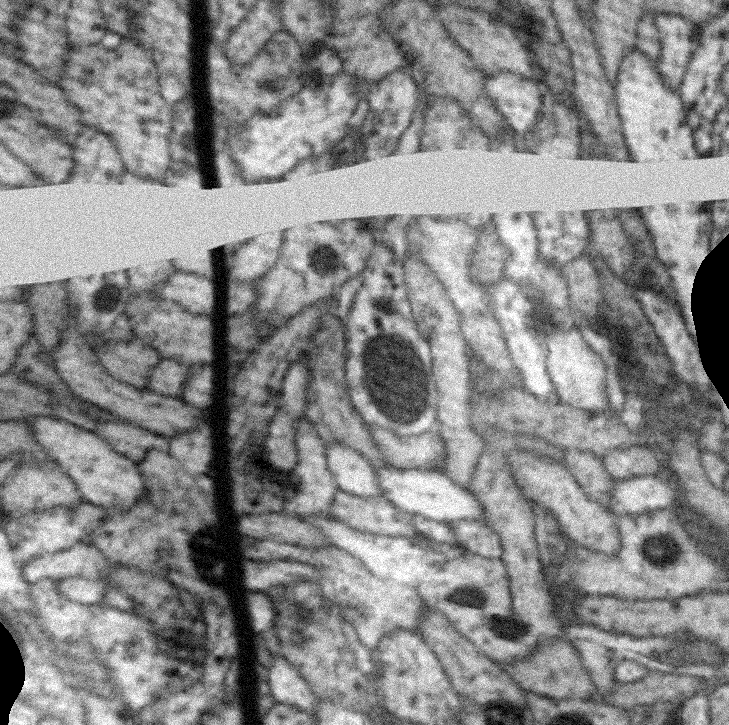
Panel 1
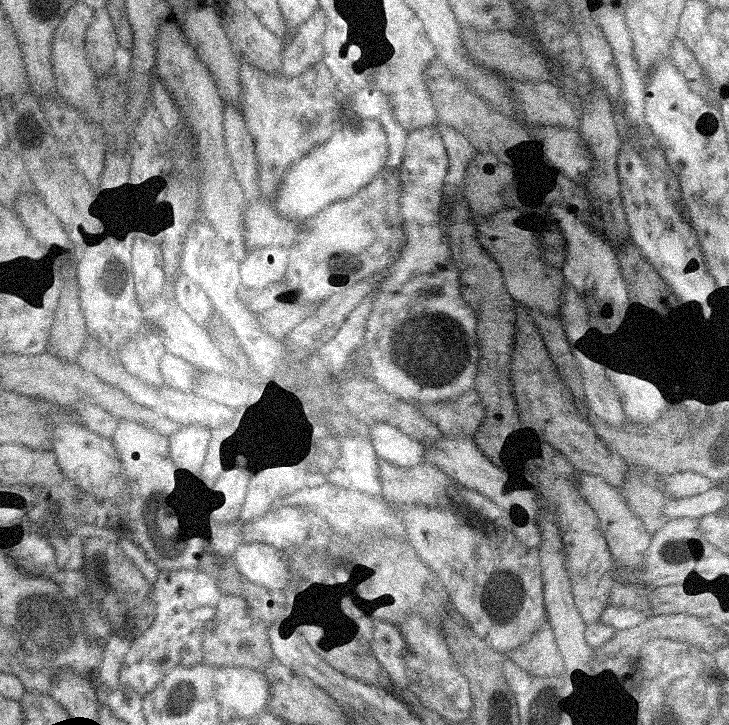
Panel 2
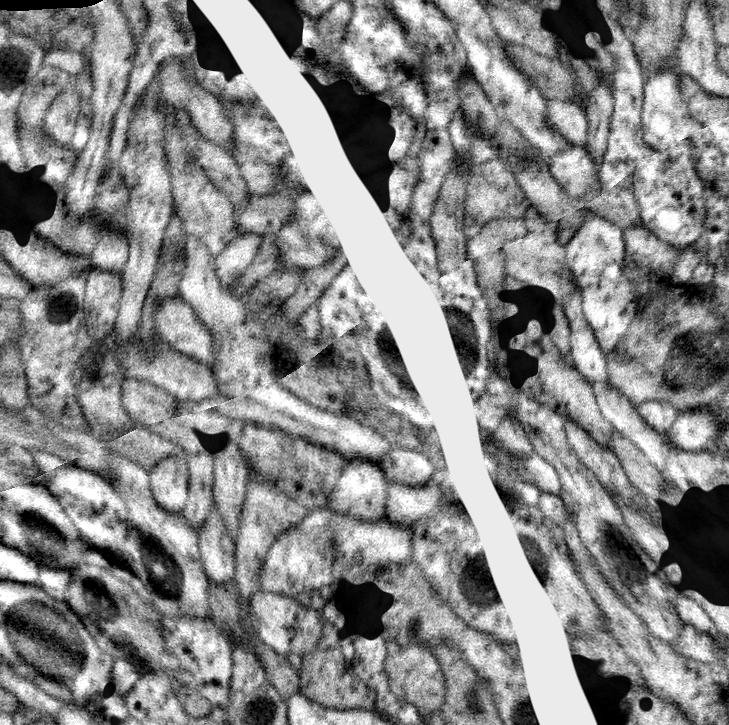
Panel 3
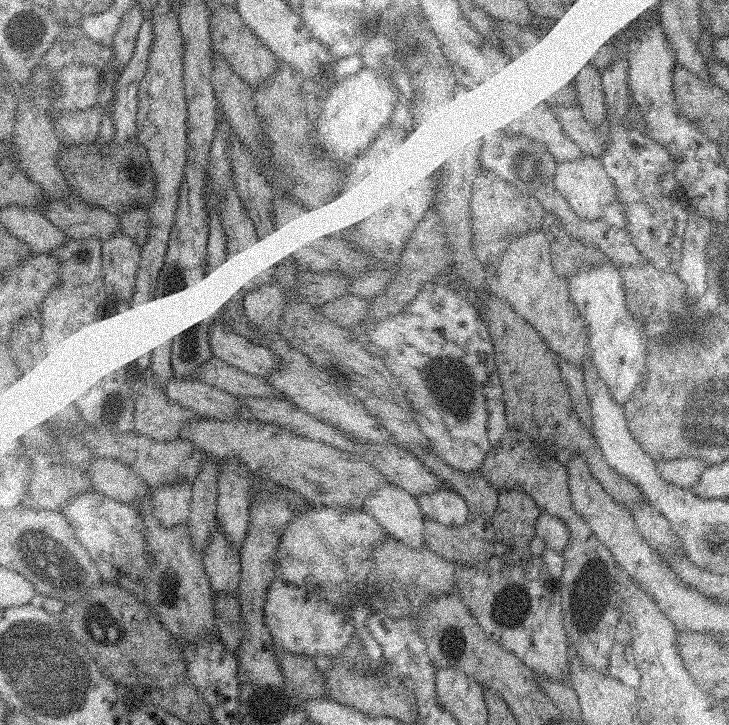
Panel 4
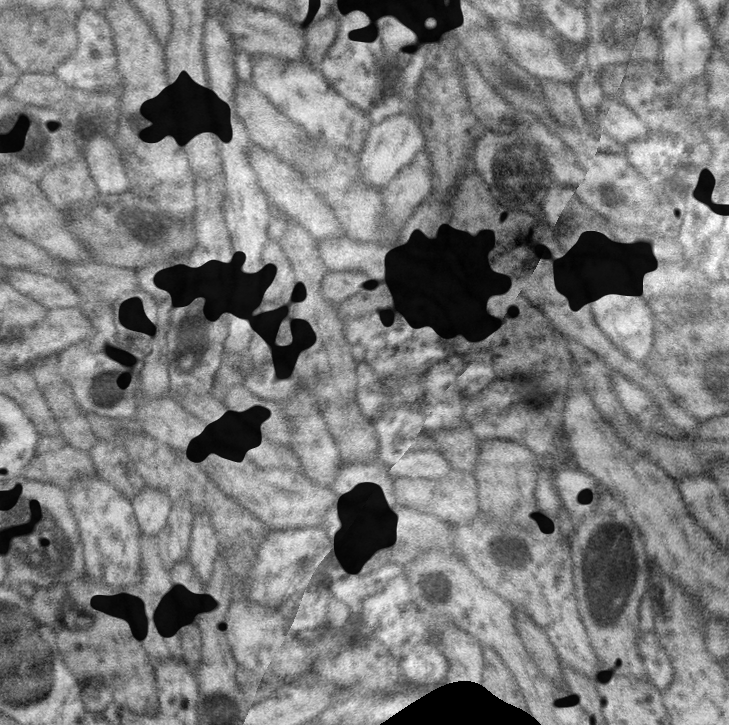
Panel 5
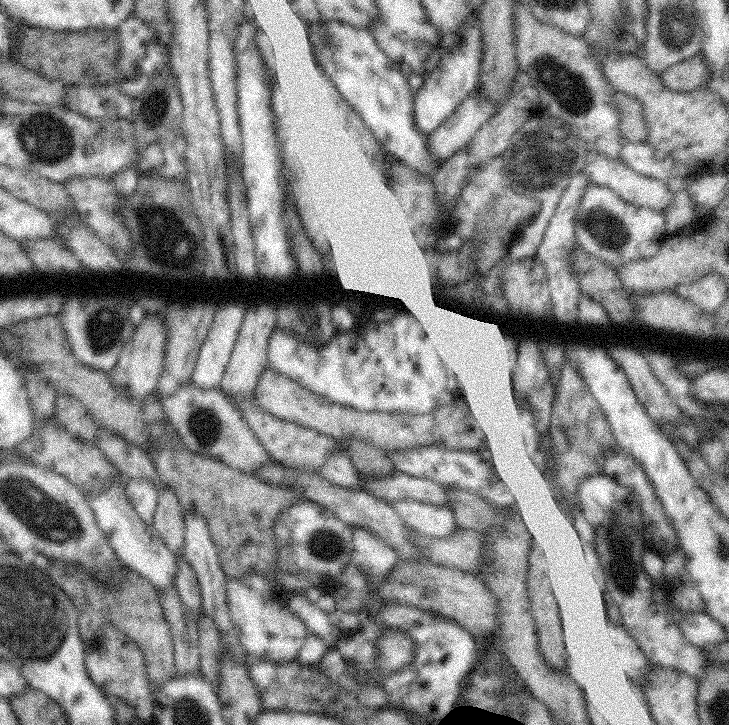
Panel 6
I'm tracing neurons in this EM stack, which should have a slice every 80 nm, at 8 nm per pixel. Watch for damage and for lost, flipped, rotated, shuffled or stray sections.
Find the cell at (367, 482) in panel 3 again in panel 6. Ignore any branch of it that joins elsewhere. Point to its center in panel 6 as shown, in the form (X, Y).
(374, 557)

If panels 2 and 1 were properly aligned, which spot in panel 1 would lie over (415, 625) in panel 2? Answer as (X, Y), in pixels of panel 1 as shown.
(405, 647)

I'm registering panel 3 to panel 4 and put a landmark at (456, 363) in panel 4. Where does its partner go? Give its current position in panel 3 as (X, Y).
(455, 319)

